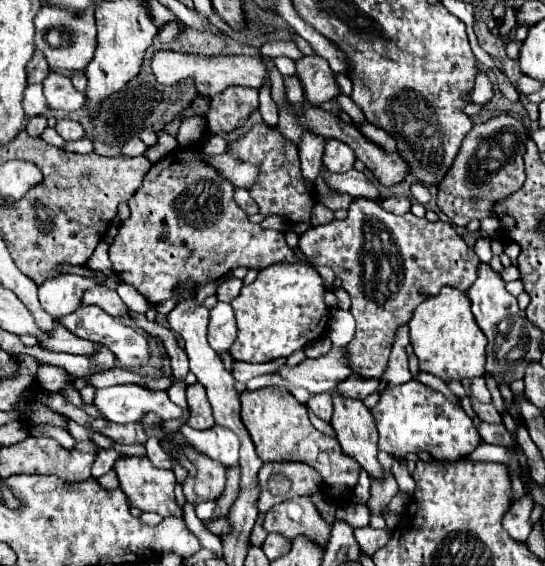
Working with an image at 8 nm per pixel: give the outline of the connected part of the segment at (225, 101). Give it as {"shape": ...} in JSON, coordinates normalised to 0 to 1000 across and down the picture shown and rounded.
{"shape":[[[420,152],[387,173],[380,212],[380,237],[428,233],[446,223],[475,191],[475,163],[442,152]]]}

